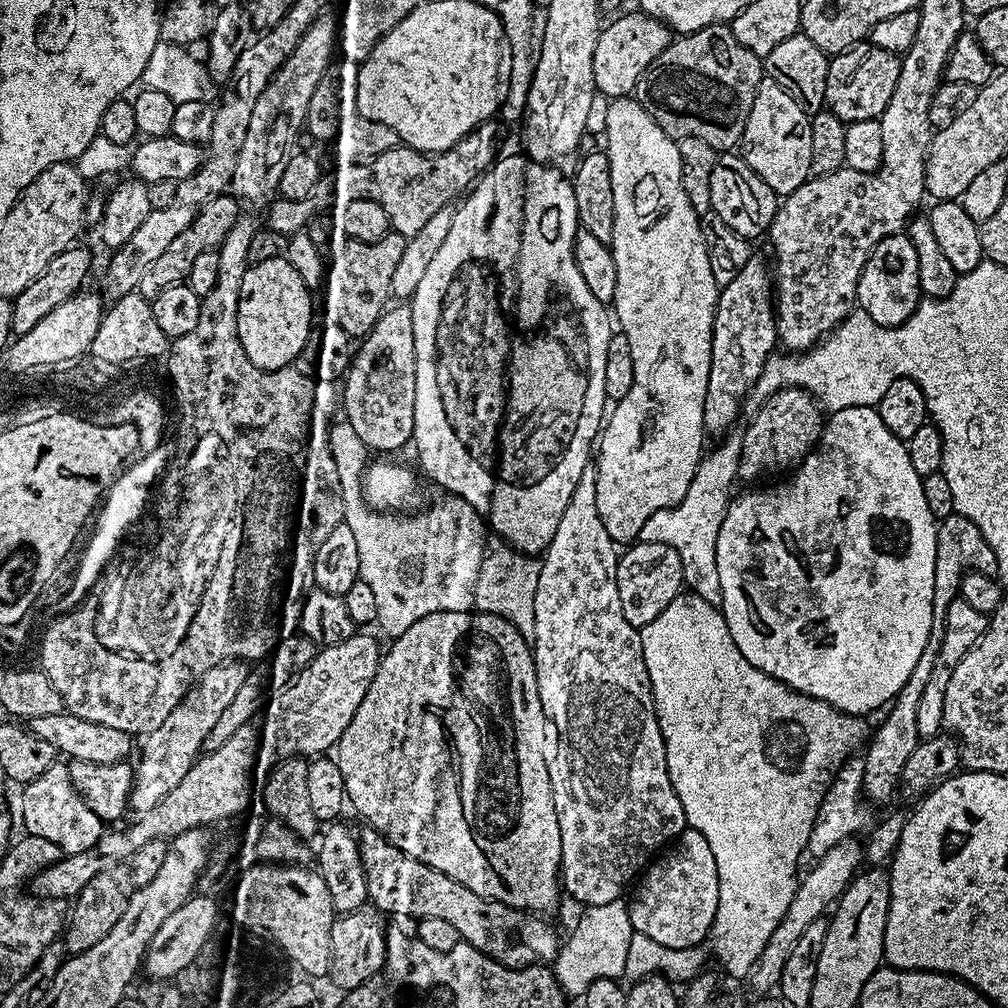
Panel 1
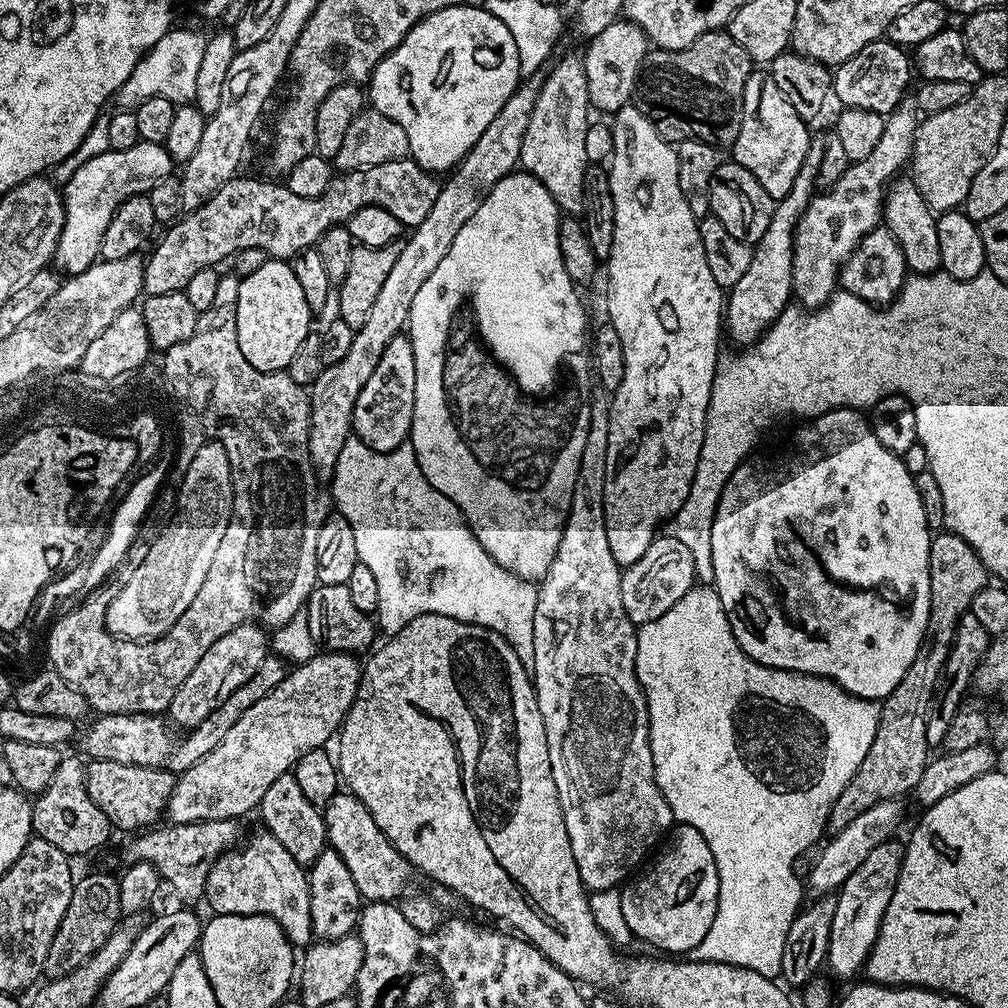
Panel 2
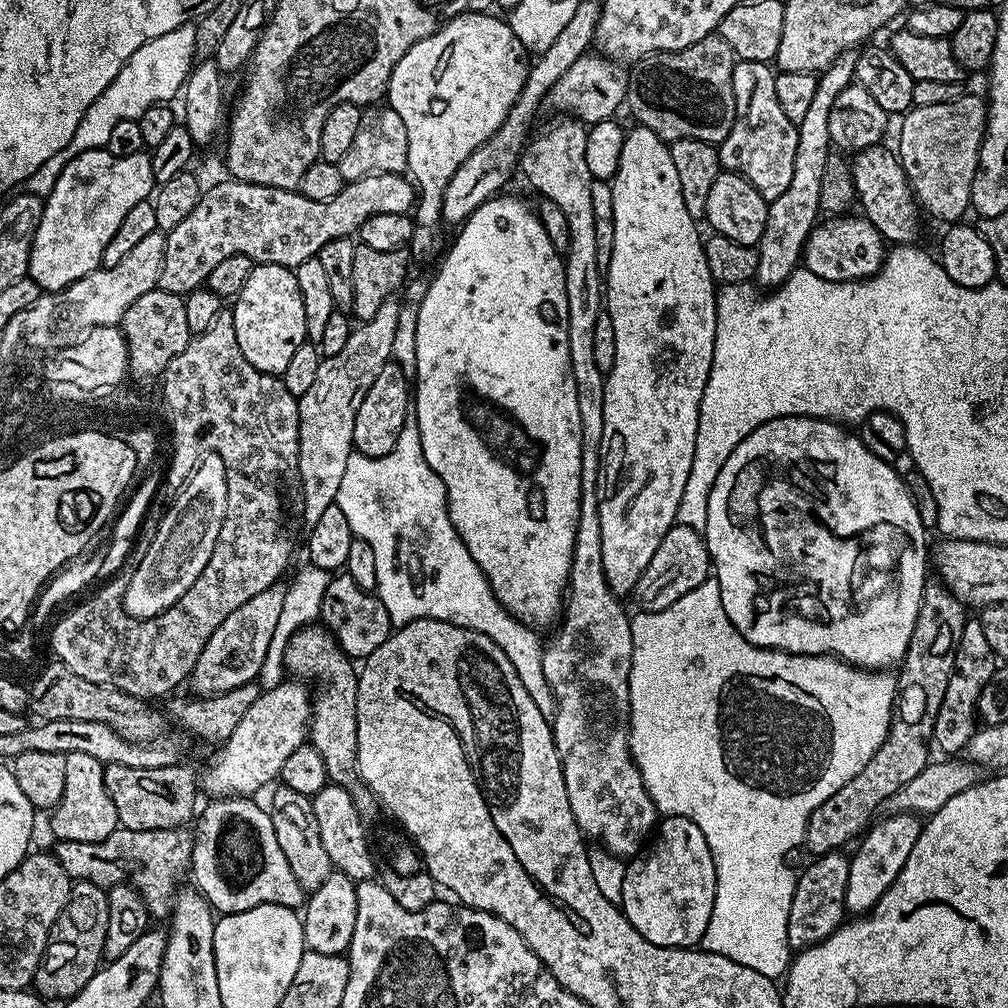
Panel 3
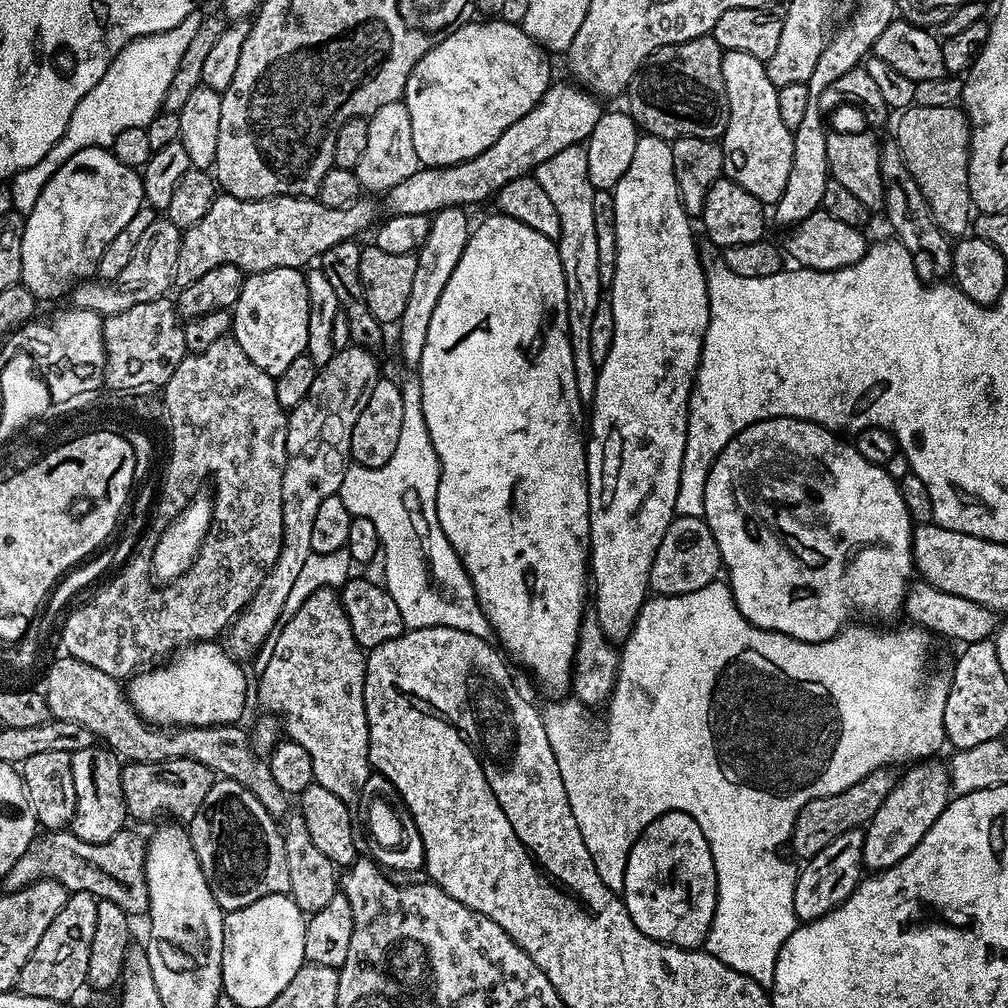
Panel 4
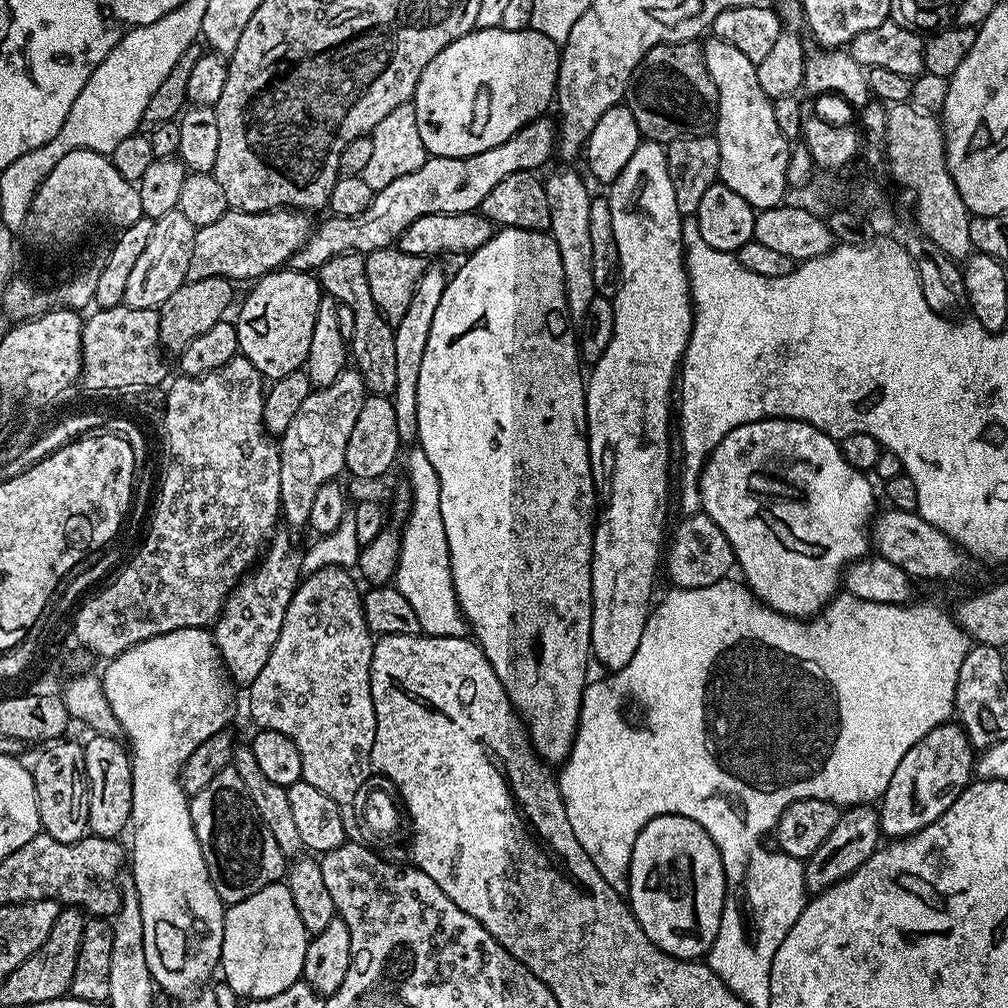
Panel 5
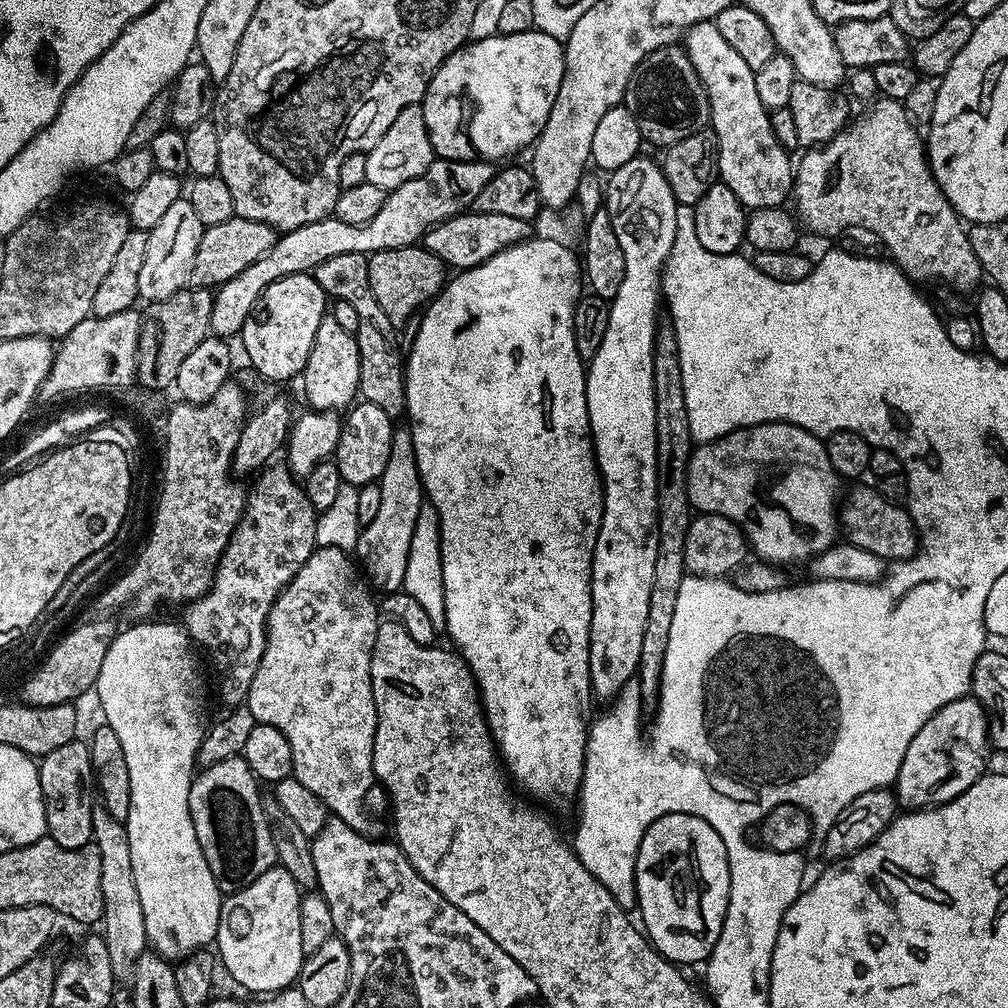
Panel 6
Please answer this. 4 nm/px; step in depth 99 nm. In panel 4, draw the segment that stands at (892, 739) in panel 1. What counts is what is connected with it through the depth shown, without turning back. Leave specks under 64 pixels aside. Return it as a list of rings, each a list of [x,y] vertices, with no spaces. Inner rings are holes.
[[[879,768],[866,774],[862,782],[850,786],[844,792],[806,802],[792,827],[791,844],[795,855],[806,862],[814,858],[814,854],[826,850],[826,846],[830,846],[830,842],[834,842],[838,834],[846,834],[846,830],[851,828],[863,829],[868,821],[874,818],[874,814],[878,814],[878,806],[886,802],[886,794],[890,794],[890,790],[895,786],[898,776],[892,772],[895,771]]]

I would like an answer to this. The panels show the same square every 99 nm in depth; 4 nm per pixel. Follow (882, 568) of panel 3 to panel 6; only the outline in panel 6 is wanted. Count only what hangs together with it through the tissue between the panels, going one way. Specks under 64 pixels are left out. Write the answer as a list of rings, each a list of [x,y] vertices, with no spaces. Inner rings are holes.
[[[755,424],[752,428],[739,428],[730,434],[726,434],[717,440],[711,440],[708,444],[697,443],[692,449],[692,457],[688,462],[688,474],[690,483],[688,486],[688,497],[693,509],[697,513],[713,512],[723,516],[731,516],[732,520],[743,530],[744,536],[748,539],[748,547],[753,553],[756,552],[761,561],[773,566],[785,566],[784,564],[800,564],[811,561],[813,556],[820,552],[825,552],[831,548],[838,540],[838,496],[836,491],[842,484],[841,477],[836,475],[834,466],[830,466],[830,458],[824,449],[824,440],[815,436],[813,432],[802,430],[793,424]]]

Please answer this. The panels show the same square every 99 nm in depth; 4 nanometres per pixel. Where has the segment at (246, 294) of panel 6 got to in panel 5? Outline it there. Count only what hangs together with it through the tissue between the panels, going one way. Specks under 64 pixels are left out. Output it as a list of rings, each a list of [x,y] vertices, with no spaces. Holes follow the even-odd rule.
[[[548,118],[530,122],[518,134],[511,136],[502,146],[482,150],[482,154],[446,158],[429,156],[418,170],[394,178],[390,186],[379,189],[373,195],[370,206],[362,214],[353,216],[329,215],[313,227],[312,233],[304,247],[293,254],[290,264],[297,272],[315,273],[323,264],[330,262],[338,254],[359,252],[367,254],[374,250],[391,248],[399,241],[401,234],[418,218],[426,214],[446,214],[447,212],[474,212],[479,209],[482,198],[515,172],[536,172],[551,158],[558,148],[558,128]]]

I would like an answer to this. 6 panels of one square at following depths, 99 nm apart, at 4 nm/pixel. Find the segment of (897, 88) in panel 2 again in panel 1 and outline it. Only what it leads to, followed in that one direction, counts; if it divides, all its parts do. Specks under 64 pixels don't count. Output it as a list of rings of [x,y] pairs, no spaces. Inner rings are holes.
[[[861,42],[844,52],[835,53],[828,61],[826,70],[827,111],[838,114],[845,125],[859,120],[875,120],[886,110],[886,102],[898,86],[901,57],[890,50],[882,50],[870,42]]]

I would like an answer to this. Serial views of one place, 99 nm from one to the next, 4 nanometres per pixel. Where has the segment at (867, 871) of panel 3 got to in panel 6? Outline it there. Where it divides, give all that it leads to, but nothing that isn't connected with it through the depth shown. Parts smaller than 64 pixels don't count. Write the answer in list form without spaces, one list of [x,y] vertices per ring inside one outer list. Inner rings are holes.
[[[971,695],[942,706],[942,710],[932,715],[926,726],[914,734],[914,742],[910,742],[906,758],[902,758],[894,785],[897,805],[904,810],[919,810],[958,798],[958,794],[985,775],[984,759],[988,752],[988,718],[983,706]]]

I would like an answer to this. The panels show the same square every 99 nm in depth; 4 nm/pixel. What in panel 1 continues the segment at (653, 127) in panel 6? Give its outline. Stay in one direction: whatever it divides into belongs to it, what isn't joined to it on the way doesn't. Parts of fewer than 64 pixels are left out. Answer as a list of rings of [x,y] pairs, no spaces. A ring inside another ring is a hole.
[[[727,23],[711,24],[668,43],[640,76],[634,98],[673,140],[702,138],[712,148],[732,150],[739,145],[763,79],[761,57],[746,50]]]

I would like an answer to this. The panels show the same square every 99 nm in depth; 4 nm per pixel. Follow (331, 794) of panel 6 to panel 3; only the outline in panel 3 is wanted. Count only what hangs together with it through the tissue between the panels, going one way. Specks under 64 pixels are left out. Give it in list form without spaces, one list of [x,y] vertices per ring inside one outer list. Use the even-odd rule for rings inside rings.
[[[311,623],[297,630],[290,638],[285,650],[284,666],[293,677],[301,681],[313,680],[316,684],[324,684],[310,704],[307,739],[322,754],[322,762],[326,762],[328,779],[331,783],[352,786],[357,783],[356,747],[358,746],[358,722],[356,721],[356,703],[358,702],[357,665],[340,649],[340,644],[327,627],[319,623]]]

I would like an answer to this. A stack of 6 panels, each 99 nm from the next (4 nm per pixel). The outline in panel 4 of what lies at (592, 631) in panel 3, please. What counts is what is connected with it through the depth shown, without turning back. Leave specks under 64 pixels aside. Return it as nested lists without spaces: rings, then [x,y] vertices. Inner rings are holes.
[[[575,144],[566,150],[546,158],[534,170],[538,186],[546,190],[554,210],[558,210],[560,238],[558,247],[562,258],[562,274],[566,278],[566,298],[568,299],[568,337],[574,354],[575,388],[581,404],[591,405],[596,389],[598,366],[590,354],[590,326],[594,323],[594,310],[602,303],[602,285],[598,278],[598,237],[594,234],[594,194],[586,170],[586,147]]]

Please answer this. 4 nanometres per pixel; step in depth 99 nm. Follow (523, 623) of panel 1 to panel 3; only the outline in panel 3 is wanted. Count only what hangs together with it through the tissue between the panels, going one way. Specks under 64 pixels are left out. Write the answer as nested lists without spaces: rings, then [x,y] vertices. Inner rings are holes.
[[[410,414],[390,454],[373,457],[357,452],[351,453],[340,480],[334,503],[335,511],[341,512],[343,523],[348,524],[352,532],[356,528],[392,528],[392,538],[386,534],[386,554],[384,552],[378,554],[376,561],[376,595],[386,606],[390,622],[394,626],[403,626],[415,620],[441,620],[489,636],[506,654],[506,658],[510,658],[522,686],[526,686],[538,710],[545,714],[551,713],[554,708],[554,697],[552,687],[546,682],[544,673],[542,640],[540,644],[539,638],[526,625],[519,624],[503,608],[505,605],[492,593],[492,587],[484,577],[484,571],[477,566],[467,546],[460,541],[458,530],[452,524],[447,485],[445,481],[443,484],[441,478],[428,464],[420,432],[422,430],[415,415]]]

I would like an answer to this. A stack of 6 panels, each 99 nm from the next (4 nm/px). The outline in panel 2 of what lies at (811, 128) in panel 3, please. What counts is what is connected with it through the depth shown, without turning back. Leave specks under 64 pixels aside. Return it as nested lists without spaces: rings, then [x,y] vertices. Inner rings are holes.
[[[818,138],[809,139],[806,158],[802,158],[802,170],[798,170],[798,178],[794,178],[794,186],[790,186],[790,194],[786,194],[781,200],[775,201],[776,209],[770,218],[770,226],[766,226],[766,234],[758,238],[758,242],[752,245],[752,257],[746,274],[742,274],[741,280],[734,282],[734,286],[726,296],[726,336],[733,340],[736,346],[747,346],[755,344],[761,334],[781,316],[785,308],[789,307],[793,299],[792,279],[794,278],[794,234],[802,214],[813,196],[817,195],[818,165],[822,162],[822,150],[824,140]]]

